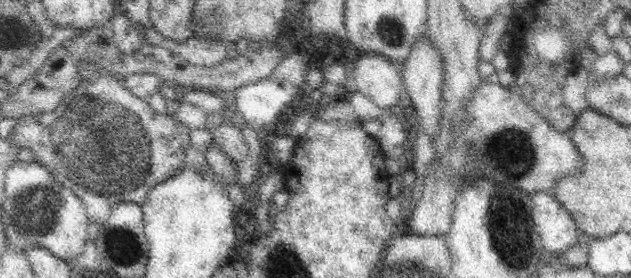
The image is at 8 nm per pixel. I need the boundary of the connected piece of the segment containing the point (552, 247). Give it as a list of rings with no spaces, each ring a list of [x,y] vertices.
[[[550,190],[533,193],[532,198],[534,223],[543,250],[555,255],[564,253],[577,237],[577,223],[572,214]]]

